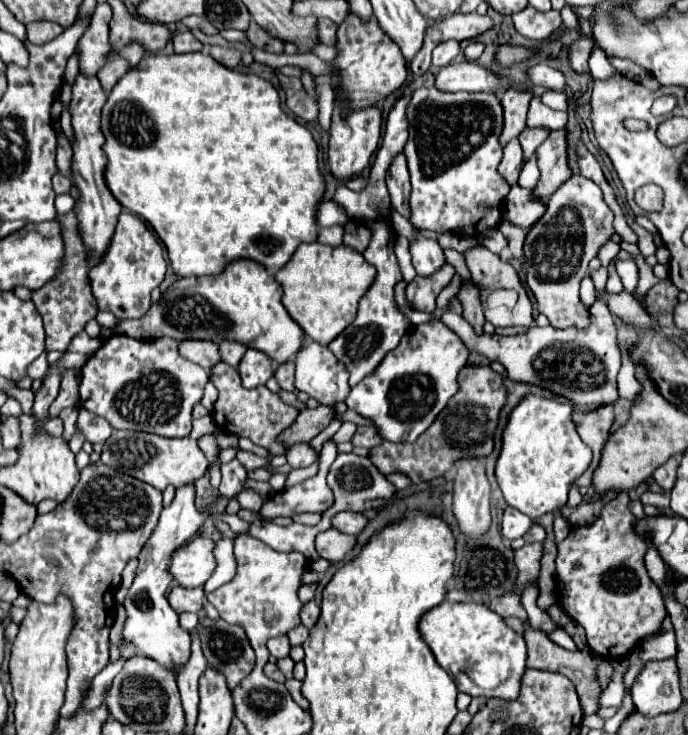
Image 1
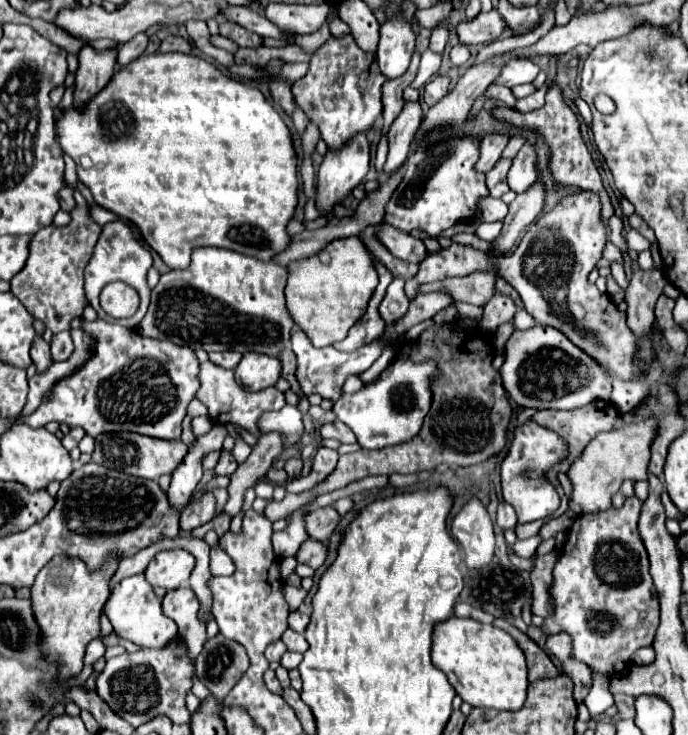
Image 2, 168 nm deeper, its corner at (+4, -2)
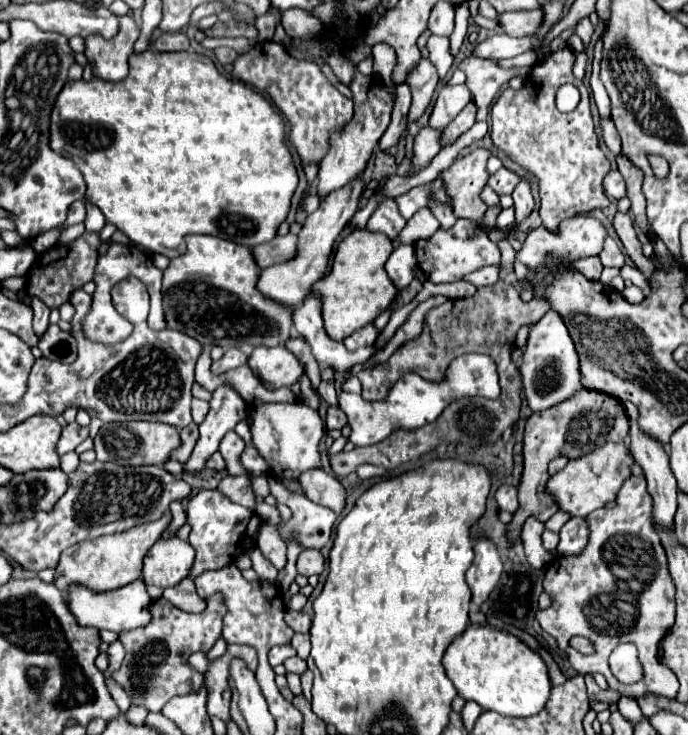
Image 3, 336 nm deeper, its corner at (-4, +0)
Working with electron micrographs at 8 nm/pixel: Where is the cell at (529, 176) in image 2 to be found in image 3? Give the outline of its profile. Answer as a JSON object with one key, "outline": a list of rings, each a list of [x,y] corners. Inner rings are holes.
{"outline":[[[520,181],[520,185],[512,193],[514,209],[516,209],[516,223],[522,223],[534,209],[534,197],[530,193],[530,185],[526,181]]]}

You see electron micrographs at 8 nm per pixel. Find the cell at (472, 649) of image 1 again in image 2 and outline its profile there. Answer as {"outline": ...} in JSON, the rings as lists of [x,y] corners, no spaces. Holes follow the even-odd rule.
{"outline":[[[456,615],[436,623],[432,633],[432,663],[446,673],[456,693],[472,707],[514,711],[526,701],[528,675],[524,653],[506,631],[494,625]]]}

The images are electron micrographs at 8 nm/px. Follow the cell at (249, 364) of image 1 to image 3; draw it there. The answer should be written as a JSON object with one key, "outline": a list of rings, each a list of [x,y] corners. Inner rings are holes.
{"outline":[[[256,347],[248,363],[272,387],[290,387],[304,375],[304,365],[286,347]]]}

